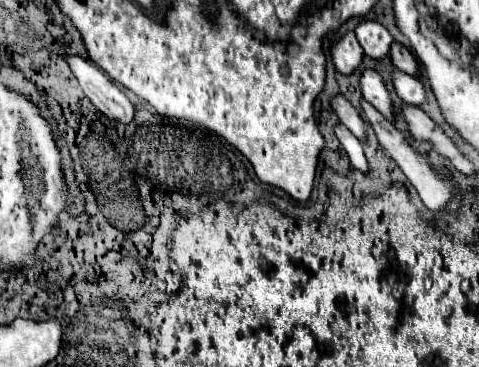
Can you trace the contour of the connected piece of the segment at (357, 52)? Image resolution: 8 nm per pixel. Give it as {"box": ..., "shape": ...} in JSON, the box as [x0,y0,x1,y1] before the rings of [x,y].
{"box":[331,31,363,73],"shape":[[[347,31],[341,39],[337,39],[333,45],[331,45],[331,59],[333,59],[333,65],[339,73],[353,73],[361,59],[363,59],[363,49],[361,45],[357,43],[353,31]]]}

